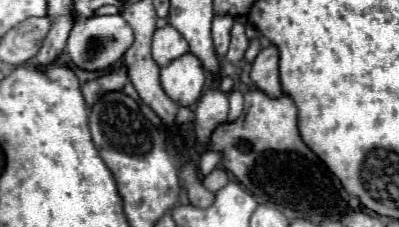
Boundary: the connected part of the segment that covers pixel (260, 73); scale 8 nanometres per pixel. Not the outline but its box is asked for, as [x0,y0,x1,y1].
[250,46,282,98]

